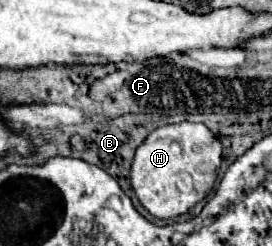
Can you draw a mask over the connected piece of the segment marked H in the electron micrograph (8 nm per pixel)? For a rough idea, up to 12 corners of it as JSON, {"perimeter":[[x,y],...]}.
{"perimeter":[[205,124],[153,130],[131,164],[139,202],[185,214],[215,186],[221,142]]}

